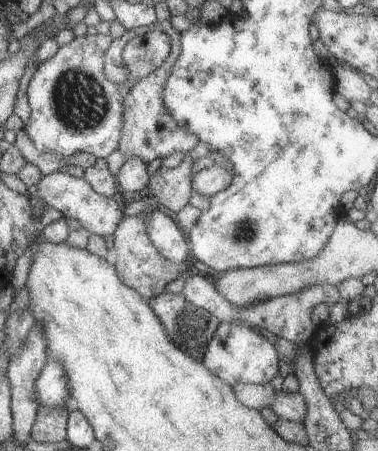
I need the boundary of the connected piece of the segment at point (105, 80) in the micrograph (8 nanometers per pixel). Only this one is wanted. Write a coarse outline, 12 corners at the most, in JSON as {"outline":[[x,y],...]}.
{"outline":[[75,36],[37,66],[23,129],[41,153],[118,149],[137,81],[112,40]]}

